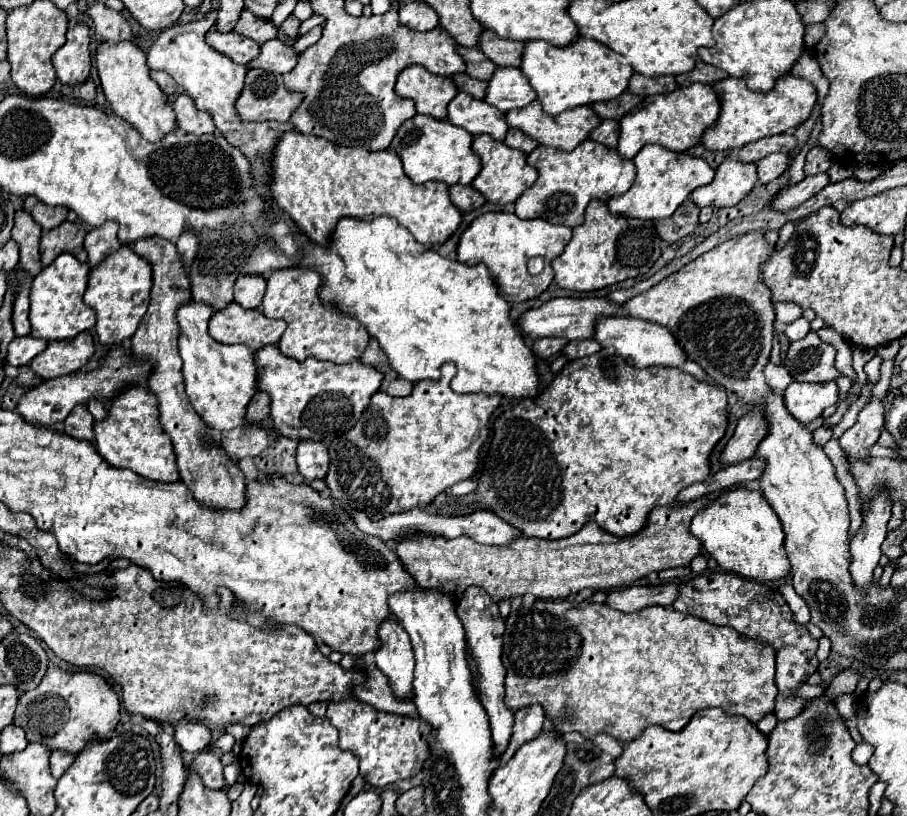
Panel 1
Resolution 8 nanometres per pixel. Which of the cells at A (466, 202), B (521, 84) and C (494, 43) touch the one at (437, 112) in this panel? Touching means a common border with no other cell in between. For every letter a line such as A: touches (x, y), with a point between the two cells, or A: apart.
A: apart
B: apart
C: apart

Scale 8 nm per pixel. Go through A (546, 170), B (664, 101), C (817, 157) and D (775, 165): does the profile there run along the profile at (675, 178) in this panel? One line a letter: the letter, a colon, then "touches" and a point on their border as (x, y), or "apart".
A: touches (630, 186)
B: touches (659, 144)
C: apart
D: apart

